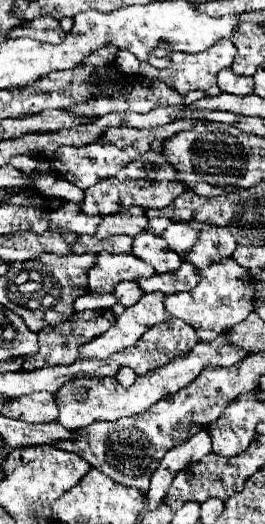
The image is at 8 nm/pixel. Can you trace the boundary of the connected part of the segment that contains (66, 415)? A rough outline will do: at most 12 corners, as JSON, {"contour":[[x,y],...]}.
{"contour":[[226,335],[200,341],[154,375],[124,389],[78,377],[60,387],[58,423],[142,415],[206,367],[232,367],[248,353]]}

